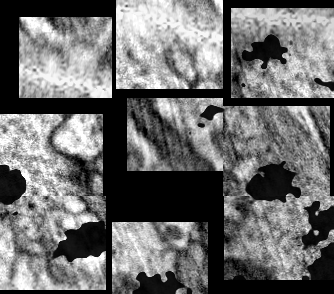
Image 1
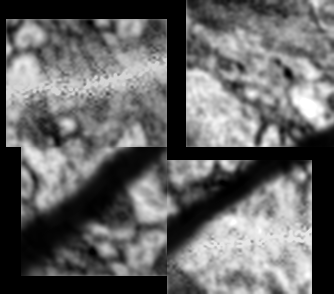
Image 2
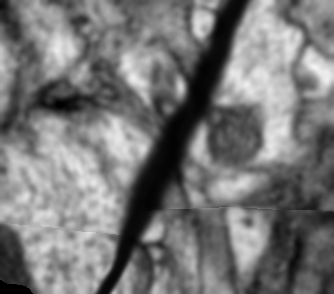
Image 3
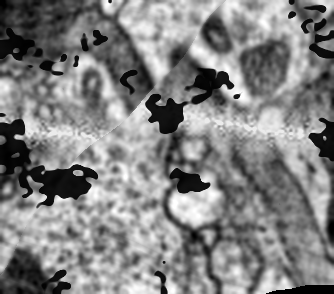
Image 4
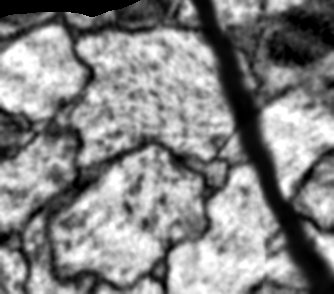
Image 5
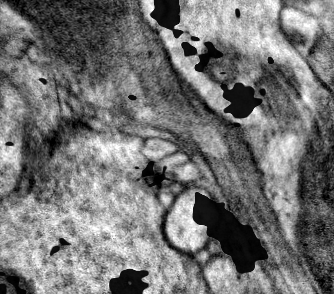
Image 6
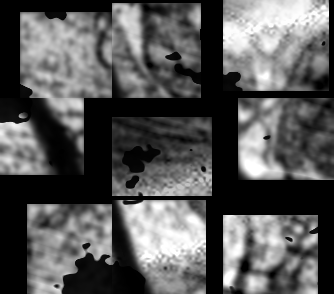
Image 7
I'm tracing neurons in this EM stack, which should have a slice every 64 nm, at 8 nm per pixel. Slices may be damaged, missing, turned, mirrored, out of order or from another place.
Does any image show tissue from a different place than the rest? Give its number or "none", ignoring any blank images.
5

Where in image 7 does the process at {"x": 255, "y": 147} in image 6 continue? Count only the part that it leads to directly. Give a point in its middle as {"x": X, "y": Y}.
{"x": 77, "y": 124}

